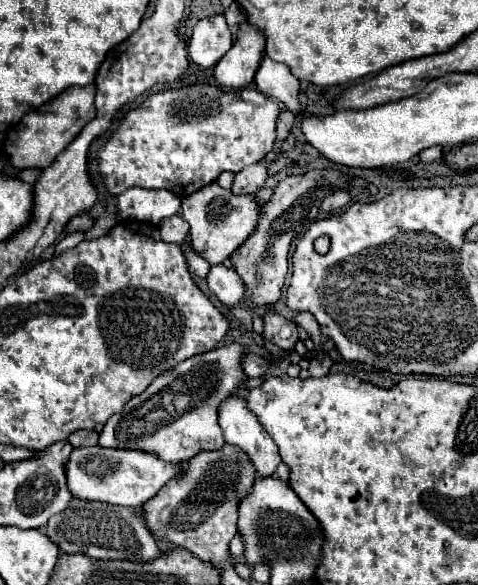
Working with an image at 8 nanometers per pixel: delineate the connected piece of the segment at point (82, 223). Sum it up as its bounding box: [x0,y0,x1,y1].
[65,213,93,233]

